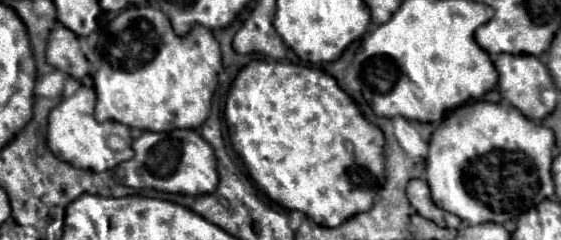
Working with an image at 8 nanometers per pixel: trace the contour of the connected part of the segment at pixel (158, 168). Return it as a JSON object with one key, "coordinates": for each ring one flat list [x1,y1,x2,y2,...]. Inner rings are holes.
{"coordinates":[[173,129,169,133,145,131,133,141,133,159,113,169,113,179,133,189,155,189,161,193,209,195,217,189,217,157,213,147,193,129]]}

